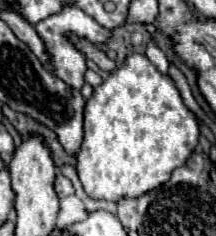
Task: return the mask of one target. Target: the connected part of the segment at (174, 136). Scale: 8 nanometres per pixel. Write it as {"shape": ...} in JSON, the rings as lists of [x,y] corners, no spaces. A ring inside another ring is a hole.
{"shape":[[[131,54],[121,68],[115,68],[105,82],[93,88],[93,96],[85,104],[87,134],[77,158],[77,174],[87,192],[95,200],[117,202],[123,196],[137,198],[171,178],[171,172],[185,164],[199,144],[199,122],[185,106],[173,78],[161,74],[145,54]]]}

